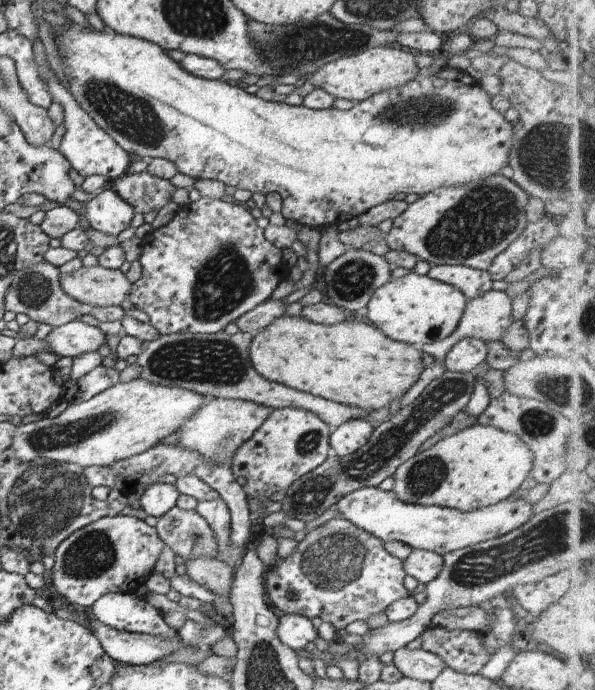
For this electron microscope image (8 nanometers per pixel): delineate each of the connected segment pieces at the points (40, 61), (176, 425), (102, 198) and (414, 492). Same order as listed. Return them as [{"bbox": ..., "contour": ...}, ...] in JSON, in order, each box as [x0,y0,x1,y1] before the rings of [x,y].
[{"bbox":[31,37,131,182],"contour":[[[36,37],[36,40],[33,40],[31,45],[33,46],[34,60],[36,61],[40,78],[45,81],[53,102],[58,102],[62,106],[62,112],[64,112],[63,124],[66,131],[62,137],[59,151],[70,162],[73,174],[81,174],[84,177],[92,176],[92,174],[102,174],[110,182],[120,175],[126,174],[131,164],[128,152],[96,124],[96,121],[88,112],[73,99],[70,91],[58,81],[46,60],[46,51],[44,51],[42,41]]]},{"bbox":[11,378,212,467],"contour":[[[142,378],[133,379],[130,382],[116,383],[114,386],[103,390],[101,393],[96,394],[90,400],[78,403],[72,403],[68,405],[66,410],[55,418],[49,418],[44,416],[41,420],[27,425],[21,424],[17,427],[15,432],[15,437],[11,447],[15,452],[15,457],[18,460],[34,463],[34,462],[54,462],[54,463],[74,463],[80,467],[106,467],[107,464],[115,463],[116,460],[127,459],[129,456],[136,456],[140,453],[150,450],[159,444],[162,438],[166,438],[169,434],[177,431],[196,411],[199,411],[203,405],[207,403],[207,400],[212,400],[208,396],[203,396],[199,392],[191,391],[190,389],[185,389],[177,386],[162,386],[150,384],[147,380]]]},{"bbox":[83,189,135,237],"contour":[[[112,189],[103,191],[85,205],[83,222],[111,237],[126,230],[134,218],[135,210]]]},{"bbox":[394,424,533,511],"contour":[[[476,424],[440,439],[431,448],[415,454],[394,472],[394,491],[400,500],[423,505],[440,505],[461,511],[473,511],[508,499],[526,480],[533,467],[532,449],[514,433]]]}]

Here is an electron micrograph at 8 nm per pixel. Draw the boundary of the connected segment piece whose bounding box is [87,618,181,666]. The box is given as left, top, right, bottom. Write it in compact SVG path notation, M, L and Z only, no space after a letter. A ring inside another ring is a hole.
M94 618L87 621L87 626L95 633L106 654L119 665L150 665L181 647L176 637L169 639L148 633L121 631Z

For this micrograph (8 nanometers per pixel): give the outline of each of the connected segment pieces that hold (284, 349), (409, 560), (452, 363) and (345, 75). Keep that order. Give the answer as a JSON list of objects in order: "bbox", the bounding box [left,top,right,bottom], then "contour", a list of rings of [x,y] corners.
[{"bbox":[249,315,425,412],"contour":[[[282,315],[257,332],[249,346],[251,366],[266,380],[331,401],[356,405],[369,412],[389,406],[392,400],[407,392],[425,368],[421,356],[417,346],[390,339],[363,318],[325,325],[313,323],[300,315]]]},{"bbox":[403,549,443,584],"contour":[[[414,549],[411,554],[403,560],[403,567],[406,574],[413,576],[422,582],[428,584],[443,567],[443,555],[436,551],[427,551],[424,549]]]},{"bbox":[445,337,486,373],"contour":[[[466,337],[459,340],[445,358],[445,368],[455,373],[474,372],[486,360],[486,345],[482,339]]]},{"bbox":[306,44,419,103],"contour":[[[393,44],[372,47],[353,55],[337,58],[307,76],[306,81],[315,88],[324,89],[335,98],[346,98],[359,103],[376,93],[403,87],[416,76],[419,69],[416,53]]]}]

